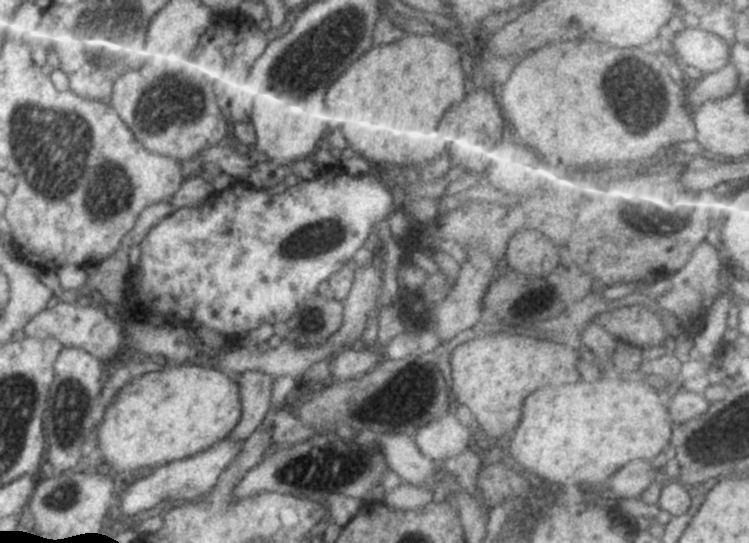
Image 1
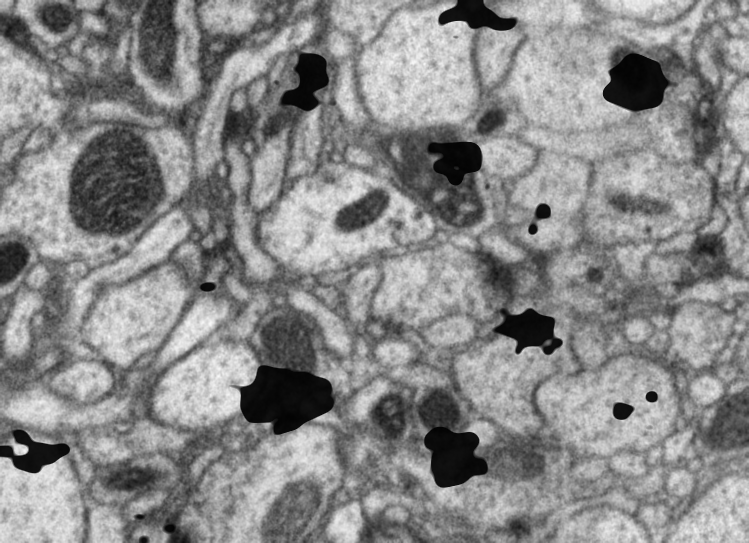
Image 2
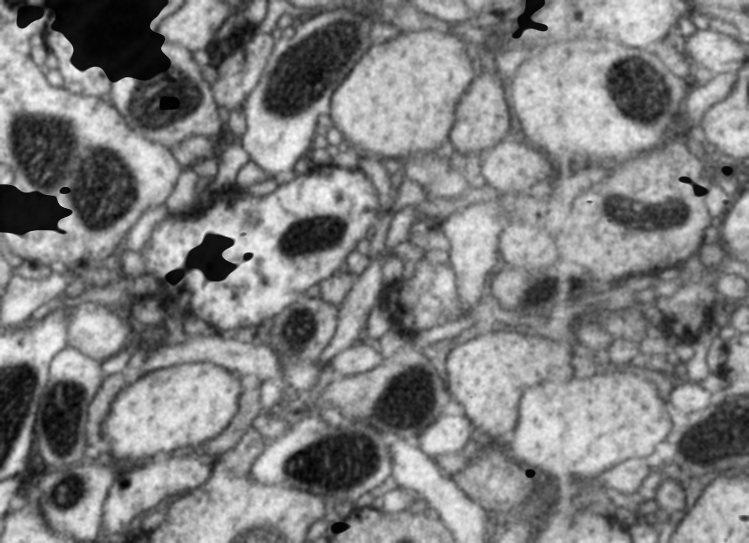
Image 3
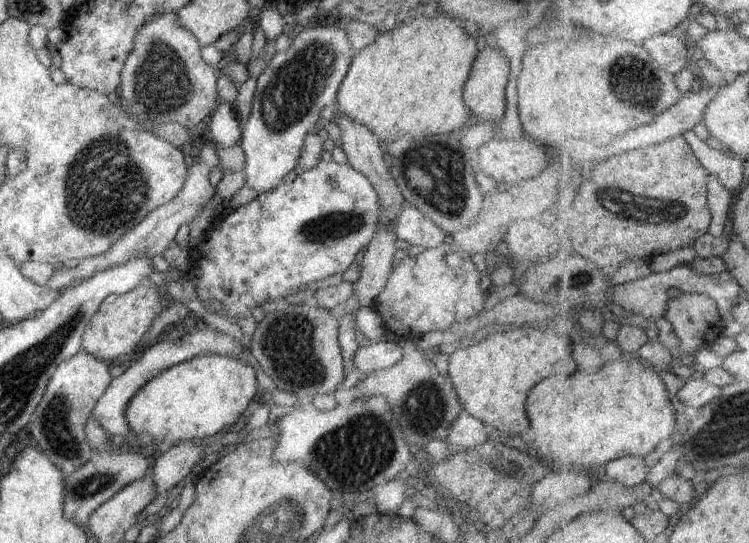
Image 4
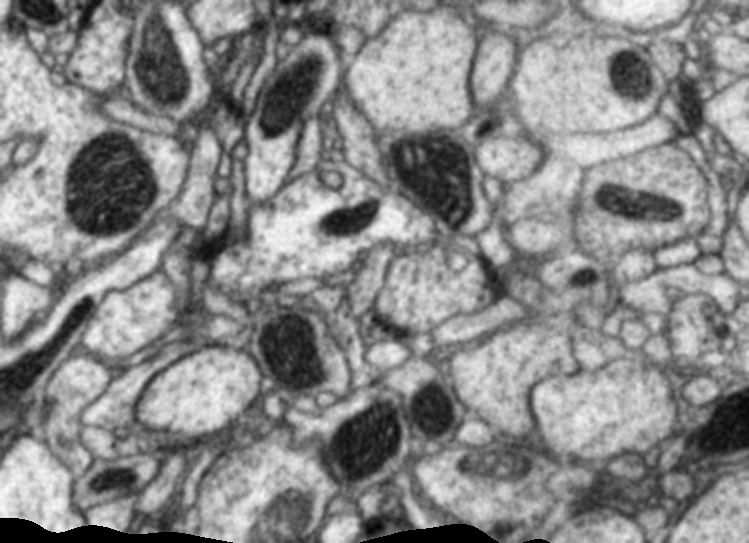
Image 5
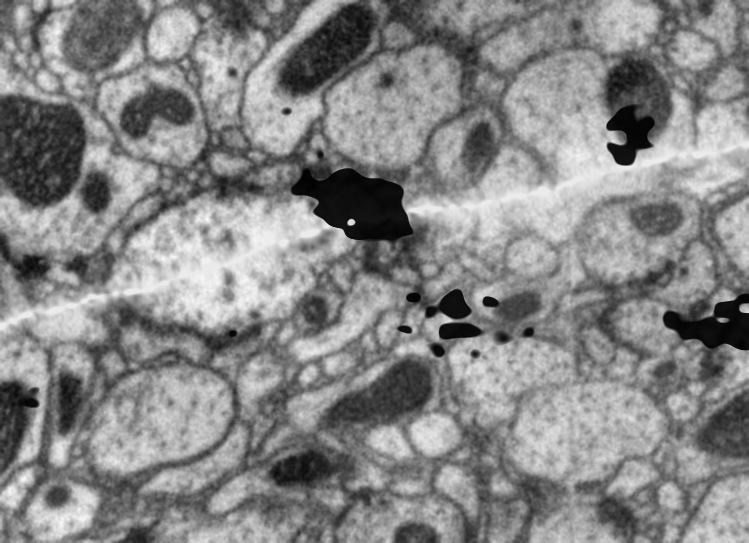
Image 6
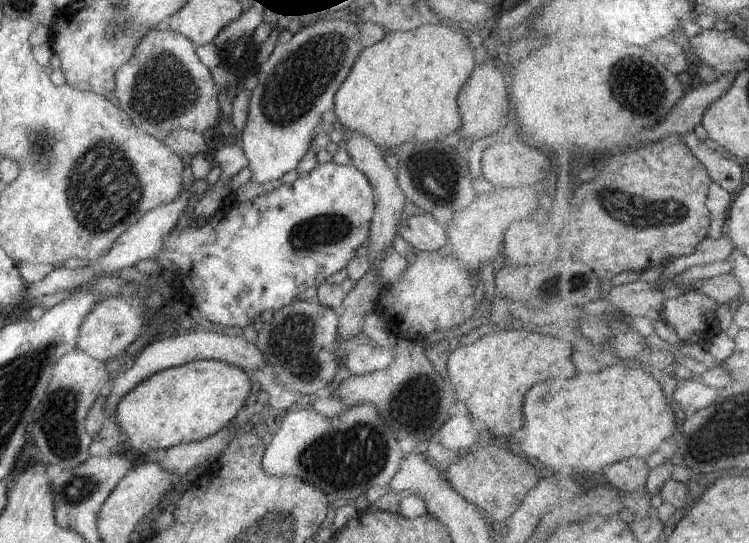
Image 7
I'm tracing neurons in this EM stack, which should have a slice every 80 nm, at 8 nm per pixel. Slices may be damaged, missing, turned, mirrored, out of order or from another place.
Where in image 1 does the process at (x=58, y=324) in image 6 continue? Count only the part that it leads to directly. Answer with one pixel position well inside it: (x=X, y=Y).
(x=75, y=326)

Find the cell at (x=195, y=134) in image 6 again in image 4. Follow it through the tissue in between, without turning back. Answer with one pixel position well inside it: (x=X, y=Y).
(x=164, y=80)

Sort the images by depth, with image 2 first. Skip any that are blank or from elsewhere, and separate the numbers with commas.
2, 5, 4, 7, 3, 1, 6

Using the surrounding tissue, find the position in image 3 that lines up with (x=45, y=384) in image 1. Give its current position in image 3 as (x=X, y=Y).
(x=39, y=382)

